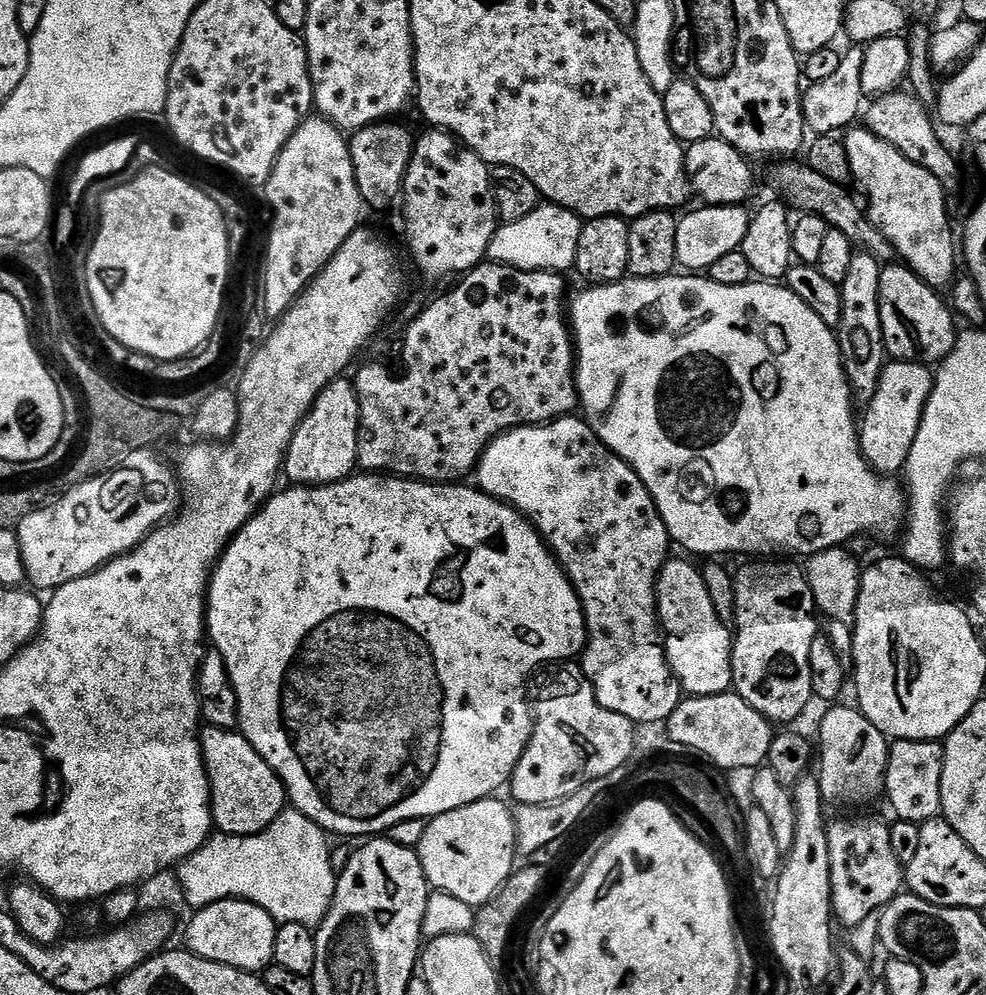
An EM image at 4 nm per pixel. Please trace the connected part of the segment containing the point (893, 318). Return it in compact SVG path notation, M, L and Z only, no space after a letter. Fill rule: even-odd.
M888 262L880 269L880 313L882 314L882 334L884 350L892 360L915 360L929 366L944 360L950 354L958 335L958 327L952 321L954 312L946 306L937 289L931 288L925 280L912 273L911 268L900 262Z

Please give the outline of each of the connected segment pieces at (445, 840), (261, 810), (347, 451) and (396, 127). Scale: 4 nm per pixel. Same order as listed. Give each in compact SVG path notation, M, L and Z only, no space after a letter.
M500 798L479 800L470 806L450 810L441 816L434 816L424 826L424 833L418 845L420 865L429 885L437 892L445 892L458 902L466 902L472 909L481 908L496 896L496 892L508 881L518 860L516 851L516 831L512 808L504 805Z
M208 726L198 739L203 771L212 792L213 825L225 836L253 836L266 830L286 807L286 789L279 776L239 731Z
M348 378L333 380L322 394L318 394L306 418L302 418L284 456L283 475L288 475L292 479L289 481L296 486L336 484L348 479L358 468L359 429L360 407L355 383Z
M381 122L363 128L361 132L353 132L350 136L352 161L354 162L354 178L358 182L358 190L362 194L365 205L372 208L388 208L397 203L400 188L404 184L404 175L410 166L413 133L408 133L400 122Z

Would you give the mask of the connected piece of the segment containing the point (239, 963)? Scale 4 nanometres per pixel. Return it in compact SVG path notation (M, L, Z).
M223 900L200 908L188 924L187 951L203 960L225 964L239 972L259 973L273 963L276 921L270 913L249 900Z

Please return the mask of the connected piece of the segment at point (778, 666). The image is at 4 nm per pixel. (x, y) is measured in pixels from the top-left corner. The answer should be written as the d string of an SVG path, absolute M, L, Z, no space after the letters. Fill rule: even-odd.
M760 558L756 564L744 564L740 569L735 569L734 579L736 581L736 619L734 621L734 639L732 641L732 688L736 693L744 699L750 706L754 706L754 710L758 710L758 714L762 714L767 720L771 720L773 725L788 726L791 720L796 720L808 708L808 703L813 703L812 694L812 675L810 674L810 646L816 641L818 635L818 624L816 628L816 616L818 617L818 609L812 591L808 585L808 578L803 567L800 568L796 564L779 564L776 558Z

